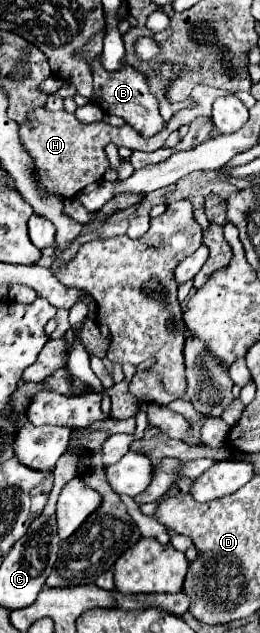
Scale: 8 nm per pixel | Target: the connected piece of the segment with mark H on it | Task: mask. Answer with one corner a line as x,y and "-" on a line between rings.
206,85
194,87
190,93
192,105
178,111
168,121
168,127
160,135
154,135
152,139
144,139
142,135
136,135
136,131
132,131
132,127
128,127
128,125
112,127
104,121
84,125
74,115
70,115
66,111
46,111
44,107
38,107
32,113
28,113
28,121
20,125
20,143
24,145
28,155
32,157
32,169
38,175
38,187
44,187
44,191
48,195
58,195
58,197
70,199
70,197
76,197
86,185
98,183
102,179
102,175
105,174
110,165
104,151
104,147
110,141
124,145
124,147
132,147
132,149
138,147
140,151
156,151
164,145
168,135
172,131
176,131
180,125
190,125
190,121
194,117
210,115
212,103
220,95
230,95
230,93
218,91
218,89
206,87

